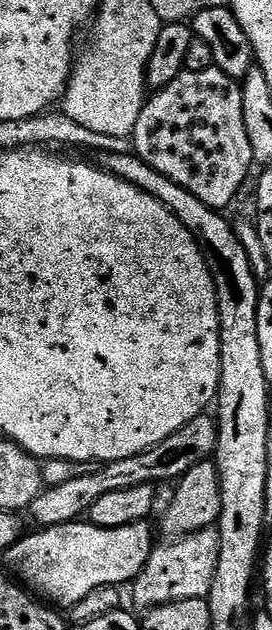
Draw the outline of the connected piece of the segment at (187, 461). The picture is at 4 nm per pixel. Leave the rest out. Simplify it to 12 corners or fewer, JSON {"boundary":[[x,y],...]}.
{"boundary":[[196,416],[131,458],[42,487],[38,529],[80,521],[103,494],[181,477],[216,451],[216,419]]}

